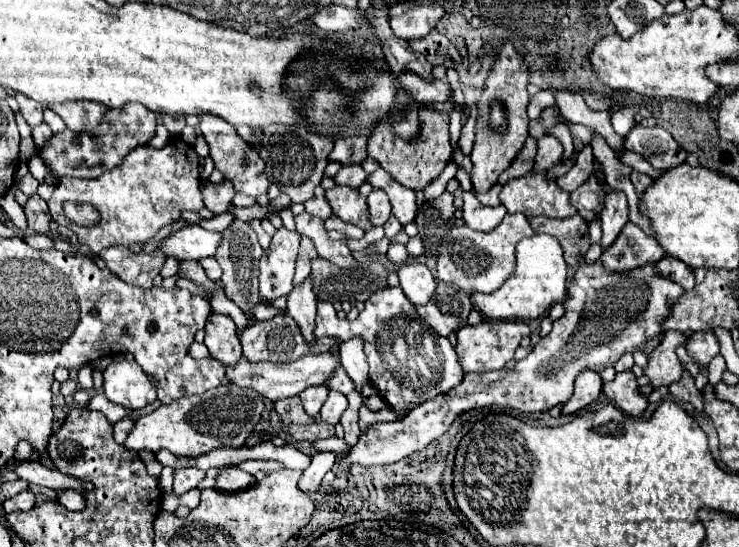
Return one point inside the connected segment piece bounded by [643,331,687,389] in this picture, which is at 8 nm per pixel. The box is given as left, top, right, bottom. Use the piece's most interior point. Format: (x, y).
(663, 368)

